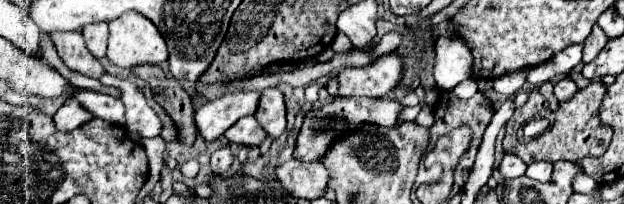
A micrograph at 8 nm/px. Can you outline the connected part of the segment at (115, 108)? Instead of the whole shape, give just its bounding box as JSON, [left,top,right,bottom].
[72,89,124,125]

